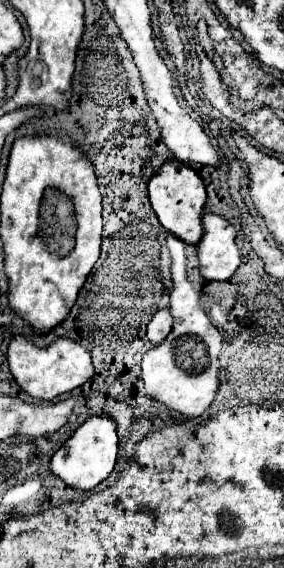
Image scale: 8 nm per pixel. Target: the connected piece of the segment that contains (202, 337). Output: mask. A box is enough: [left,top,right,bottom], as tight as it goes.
[142,234,222,416]

